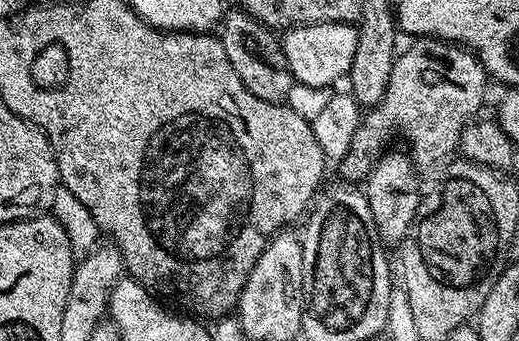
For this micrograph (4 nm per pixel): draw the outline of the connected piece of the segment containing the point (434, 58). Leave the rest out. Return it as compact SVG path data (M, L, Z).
M418 37L414 42L417 43L414 44L413 50L402 49L393 59L391 80L383 100L379 100L379 104L372 107L360 119L358 130L351 140L349 154L340 159L339 166L349 178L358 178L358 180L368 178L369 173L373 171L373 163L386 153L388 146L385 145L396 134L402 134L409 141L407 150L414 163L430 162L433 168L440 167L450 157L448 154L452 150L454 153L460 147L461 133L478 117L477 109L481 110L484 107L483 90L487 75L483 64L473 55L472 50L466 50L455 42L442 42L439 38Z

